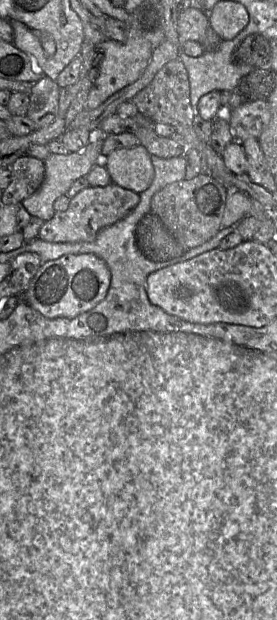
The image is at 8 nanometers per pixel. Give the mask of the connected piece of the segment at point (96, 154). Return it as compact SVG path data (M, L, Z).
M99 128L90 131L89 144L78 152L70 152L67 155L50 153L44 160L45 178L37 192L22 201L26 210L35 217L42 220L51 220L56 211L54 208L55 201L61 196L66 196L72 184L79 178L85 178L90 170L99 164L102 164L101 147L105 138L105 134Z

